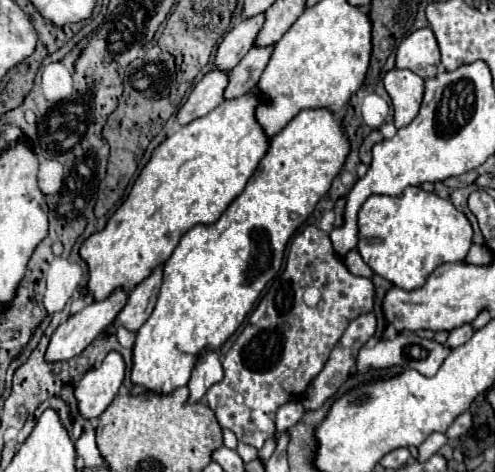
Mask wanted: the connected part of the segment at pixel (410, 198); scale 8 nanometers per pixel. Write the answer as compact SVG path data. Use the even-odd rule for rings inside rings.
M406 187L400 197L368 197L358 213L358 227L358 251L364 263L376 275L382 275L402 289L420 289L436 267L450 261L464 261L474 235L470 221L452 201L436 193L426 193L420 187Z

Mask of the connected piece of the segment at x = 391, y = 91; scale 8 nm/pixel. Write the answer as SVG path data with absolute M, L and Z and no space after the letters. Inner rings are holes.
M392 69L384 77L384 87L394 105L394 125L406 127L422 105L424 79L408 69Z

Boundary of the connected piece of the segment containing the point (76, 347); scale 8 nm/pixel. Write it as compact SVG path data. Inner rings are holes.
M118 287L118 289L114 289L106 299L94 301L94 303L90 303L88 307L84 307L82 311L78 311L76 315L70 315L70 317L54 331L54 335L52 335L52 339L50 339L50 345L48 345L48 351L46 351L46 359L48 359L50 363L56 363L56 361L66 361L66 359L72 359L72 357L80 355L102 331L106 331L106 329L112 325L112 321L116 319L116 315L124 309L126 301L128 301L128 291L126 291L124 287Z

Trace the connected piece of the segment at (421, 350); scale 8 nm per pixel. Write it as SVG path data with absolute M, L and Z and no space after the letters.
M402 331L398 333L396 339L382 339L378 341L374 347L362 347L360 353L358 353L358 359L356 359L356 369L354 369L354 375L360 375L360 373L368 373L372 369L376 371L382 371L382 369L390 369L390 367L402 367L402 369L416 369L418 373L426 375L426 377L432 377L440 365L444 363L444 359L448 357L448 349L436 341L430 341L430 339L424 339L424 337L418 337L416 333L412 331Z

